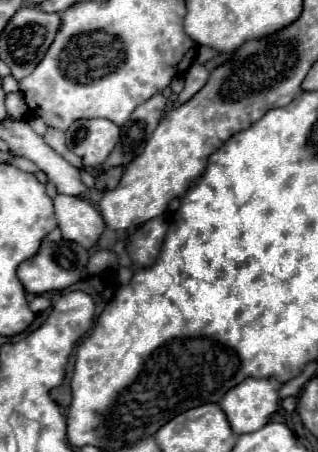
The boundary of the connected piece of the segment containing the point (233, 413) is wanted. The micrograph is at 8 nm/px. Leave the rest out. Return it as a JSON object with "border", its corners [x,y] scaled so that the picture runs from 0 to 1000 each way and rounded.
{"border":[[[777,836],[758,854],[739,854],[689,889],[733,956],[783,960],[846,938],[852,916],[877,903],[877,850],[858,841]]]}

